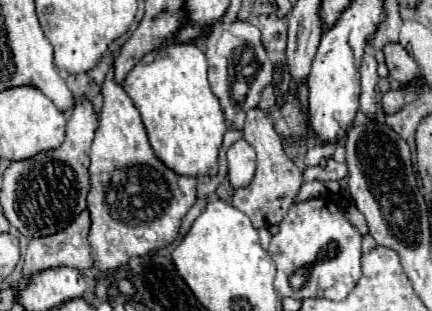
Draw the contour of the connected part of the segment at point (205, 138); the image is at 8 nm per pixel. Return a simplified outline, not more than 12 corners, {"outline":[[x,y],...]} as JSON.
{"outline":[[196,44],[148,52],[124,80],[150,146],[216,176],[228,130]]}

